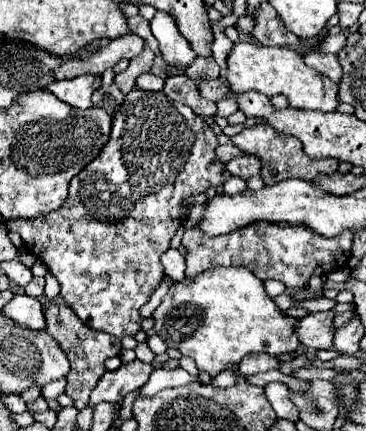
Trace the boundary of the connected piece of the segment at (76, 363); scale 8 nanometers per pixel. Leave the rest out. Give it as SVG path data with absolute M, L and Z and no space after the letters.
M50 303L44 309L44 315L46 315L46 331L50 335L54 335L58 345L62 345L62 351L70 361L70 373L66 375L66 381L68 381L66 395L70 395L74 399L76 409L84 409L88 405L90 391L96 387L98 379L106 371L104 361L108 357L120 355L122 343L118 339L114 339L112 335L106 335L102 331L94 331L94 329L86 327L86 323L82 323L82 319L78 319L66 303Z

